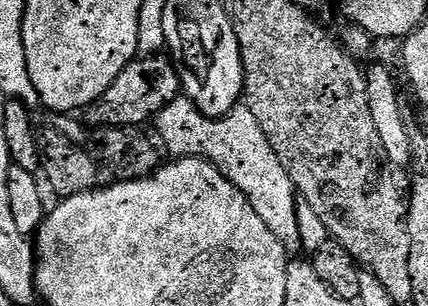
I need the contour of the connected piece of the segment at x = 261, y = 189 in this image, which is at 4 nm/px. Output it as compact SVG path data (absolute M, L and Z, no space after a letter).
M181 94L170 106L166 106L156 115L154 121L155 135L162 141L163 147L173 153L176 158L199 158L209 160L230 183L248 200L250 206L270 226L274 236L282 242L289 253L301 251L298 210L298 193L294 182L290 182L290 174L286 174L286 166L274 154L274 146L270 146L270 138L262 134L262 126L258 126L258 118L254 118L254 110L246 106L237 106L219 118L204 116L194 101Z

